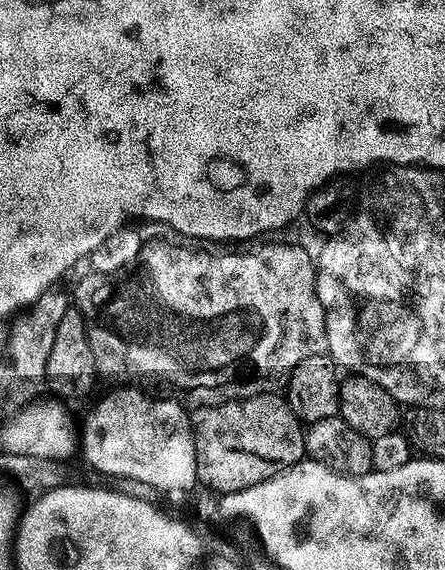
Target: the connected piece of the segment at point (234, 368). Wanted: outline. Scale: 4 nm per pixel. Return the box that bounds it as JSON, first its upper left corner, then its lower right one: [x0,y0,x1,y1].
[80,241,327,408]

